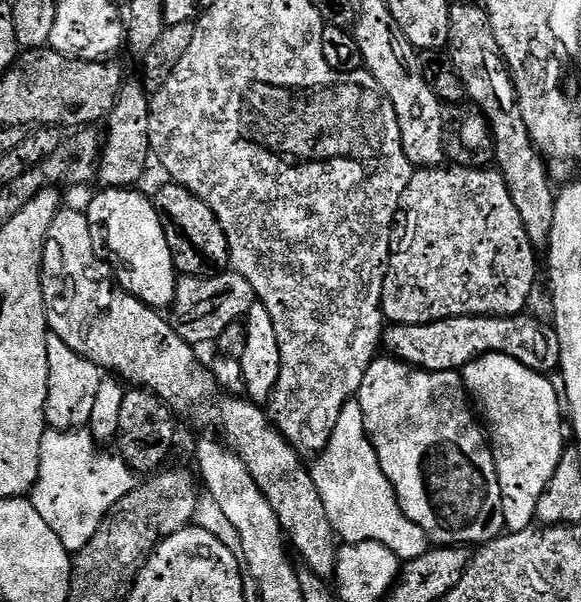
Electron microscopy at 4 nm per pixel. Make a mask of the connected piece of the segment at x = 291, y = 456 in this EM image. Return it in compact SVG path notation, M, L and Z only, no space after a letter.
M69 206L59 210L52 222L50 239L46 241L46 249L42 251L42 293L46 303L47 329L55 332L67 346L72 346L72 350L76 350L76 354L80 354L88 362L107 373L116 374L118 380L130 386L145 388L147 392L155 392L179 417L191 412L200 423L215 424L222 431L220 436L227 448L244 462L251 471L256 486L266 495L268 505L275 511L289 547L294 552L298 551L301 563L317 576L333 577L340 544L332 522L328 522L328 510L324 510L320 490L316 490L313 471L307 465L306 468L302 465L303 457L300 453L279 434L273 420L253 400L220 394L213 371L198 361L198 356L194 353L197 352L195 345L180 338L174 325L161 311L149 308L120 286L115 269L113 272L94 249L93 231L95 229L89 215L85 211L77 212Z

